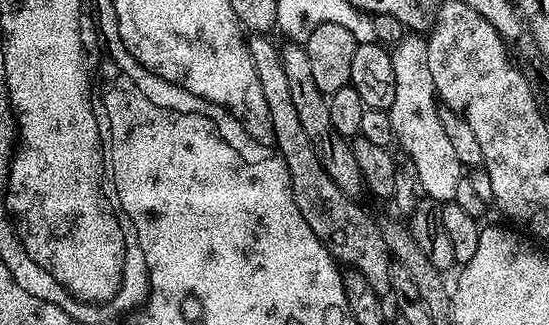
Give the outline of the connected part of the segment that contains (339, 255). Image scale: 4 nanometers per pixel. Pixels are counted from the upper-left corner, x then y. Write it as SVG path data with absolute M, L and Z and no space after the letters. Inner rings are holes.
M254 34L249 37L248 43L252 66L256 66L256 78L260 78L264 102L268 102L268 118L272 122L276 146L284 158L284 166L288 166L288 178L296 206L300 214L304 214L304 222L308 222L310 232L316 234L319 245L325 248L339 265L354 268L364 274L375 292L389 293L392 255L385 245L380 224L358 205L359 201L355 197L346 196L344 190L340 190L340 186L336 186L336 182L328 178L324 166L320 166L320 158L299 116L296 115L296 106L292 102L292 93L288 91L288 74L284 74L279 45L274 45L270 39L266 34Z

